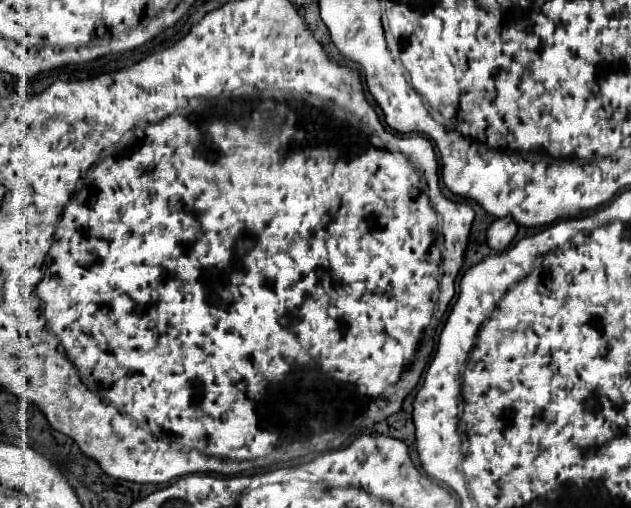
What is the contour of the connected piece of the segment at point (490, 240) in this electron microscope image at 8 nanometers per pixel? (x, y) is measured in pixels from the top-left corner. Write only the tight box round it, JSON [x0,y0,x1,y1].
[487,217,517,251]

